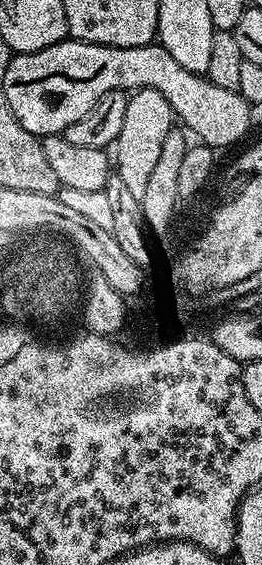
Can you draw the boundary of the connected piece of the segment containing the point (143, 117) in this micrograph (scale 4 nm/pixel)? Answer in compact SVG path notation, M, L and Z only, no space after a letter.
M137 89L129 96L122 132L114 146L114 173L136 197L146 192L150 174L162 152L162 143L166 143L166 135L170 135L173 128L174 114L170 103L166 103L166 95L158 95L153 89Z

